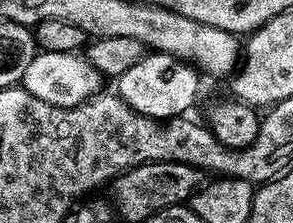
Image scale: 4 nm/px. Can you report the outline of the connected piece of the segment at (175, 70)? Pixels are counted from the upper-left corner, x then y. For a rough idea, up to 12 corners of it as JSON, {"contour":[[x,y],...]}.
{"contour":[[144,53],[117,79],[119,99],[146,118],[178,118],[200,71]]}

